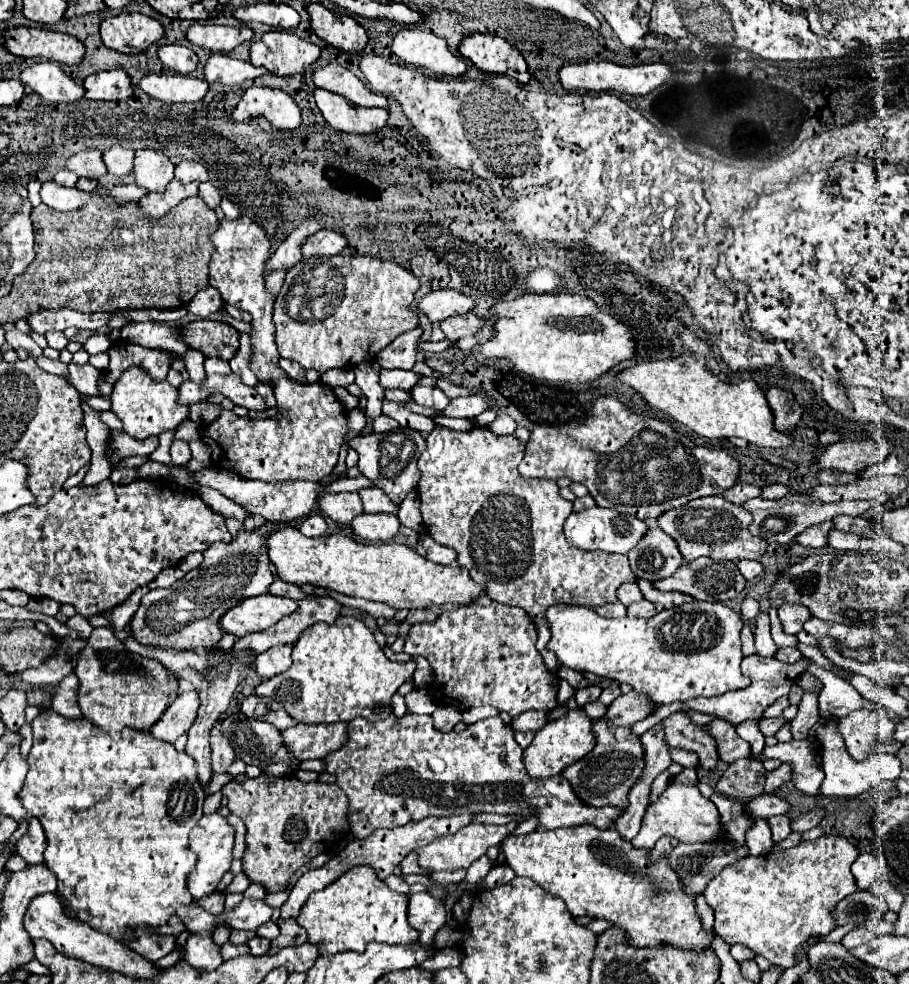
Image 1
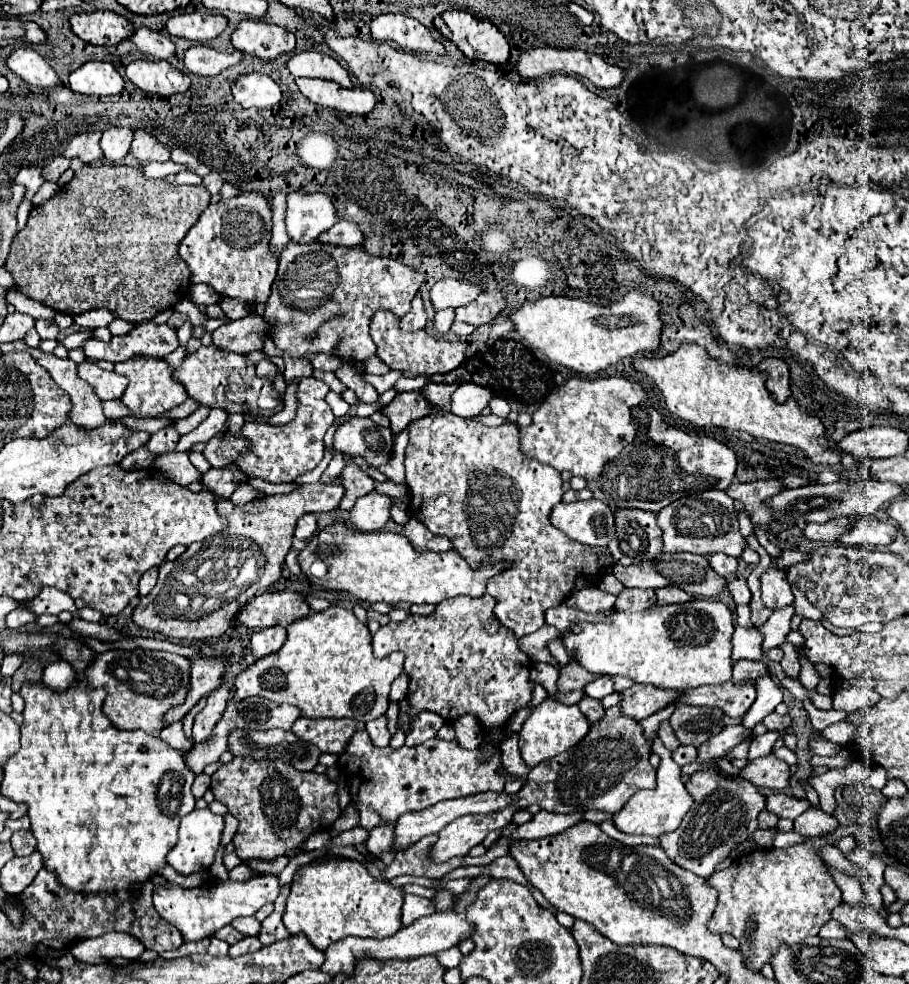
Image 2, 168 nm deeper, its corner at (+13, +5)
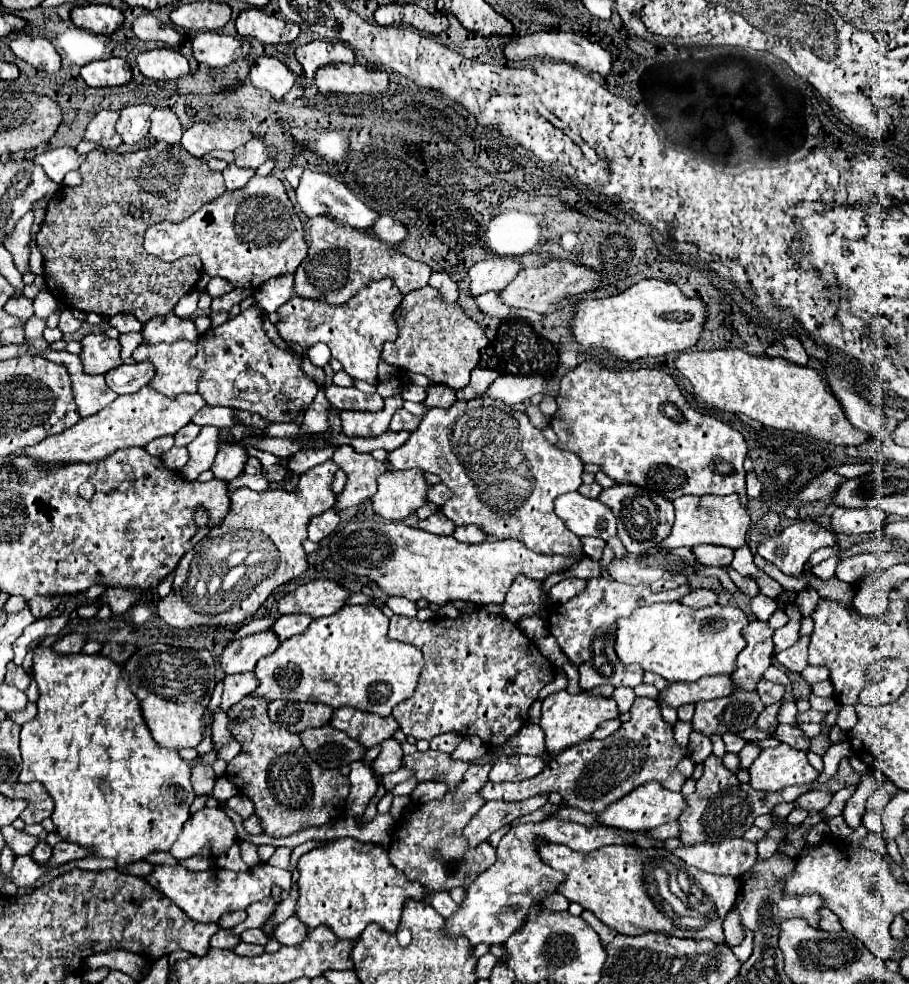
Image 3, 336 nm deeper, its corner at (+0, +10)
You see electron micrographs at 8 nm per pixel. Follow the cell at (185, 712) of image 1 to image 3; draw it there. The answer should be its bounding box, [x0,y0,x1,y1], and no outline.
[222,630,280,674]

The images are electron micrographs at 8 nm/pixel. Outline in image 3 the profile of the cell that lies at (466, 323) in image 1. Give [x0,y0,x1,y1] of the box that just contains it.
[500,260,602,314]

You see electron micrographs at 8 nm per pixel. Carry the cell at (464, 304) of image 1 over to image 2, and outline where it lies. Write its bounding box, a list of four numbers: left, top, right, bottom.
[429,279,481,311]

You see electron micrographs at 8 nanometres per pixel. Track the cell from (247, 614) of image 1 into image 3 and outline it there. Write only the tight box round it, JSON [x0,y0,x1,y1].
[278,580,352,618]

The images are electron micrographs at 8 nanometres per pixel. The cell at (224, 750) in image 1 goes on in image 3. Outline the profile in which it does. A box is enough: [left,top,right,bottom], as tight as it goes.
[222,672,256,710]

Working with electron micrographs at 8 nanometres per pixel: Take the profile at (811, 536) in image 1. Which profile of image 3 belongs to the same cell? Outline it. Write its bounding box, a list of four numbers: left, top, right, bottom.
[832,506,886,534]

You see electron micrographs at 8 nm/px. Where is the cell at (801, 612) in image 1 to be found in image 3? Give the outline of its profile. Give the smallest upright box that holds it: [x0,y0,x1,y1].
[758,520,836,576]

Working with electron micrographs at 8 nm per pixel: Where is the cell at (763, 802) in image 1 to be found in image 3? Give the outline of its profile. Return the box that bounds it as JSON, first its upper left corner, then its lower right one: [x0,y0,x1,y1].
[794,790,832,812]

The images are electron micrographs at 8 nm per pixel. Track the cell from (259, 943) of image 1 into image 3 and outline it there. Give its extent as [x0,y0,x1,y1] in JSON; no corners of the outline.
[234,942,264,956]

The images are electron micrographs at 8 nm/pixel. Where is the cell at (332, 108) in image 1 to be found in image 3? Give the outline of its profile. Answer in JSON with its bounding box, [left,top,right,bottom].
[316,64,388,94]

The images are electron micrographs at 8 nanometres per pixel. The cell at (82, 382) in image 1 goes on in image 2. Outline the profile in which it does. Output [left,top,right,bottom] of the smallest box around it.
[77,361,127,399]

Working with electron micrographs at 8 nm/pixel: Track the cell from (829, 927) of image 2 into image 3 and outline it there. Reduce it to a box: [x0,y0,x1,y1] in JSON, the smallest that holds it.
[818,908,842,932]

